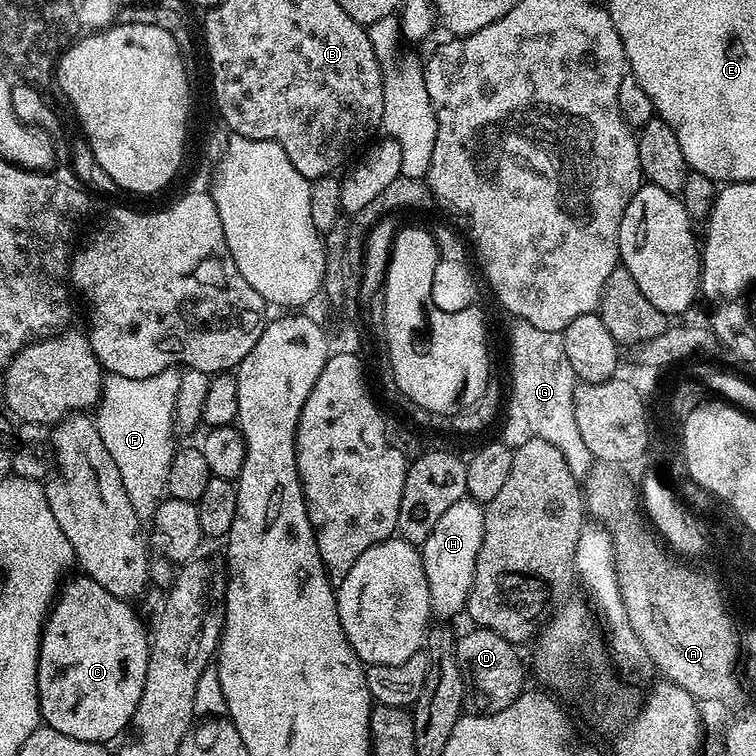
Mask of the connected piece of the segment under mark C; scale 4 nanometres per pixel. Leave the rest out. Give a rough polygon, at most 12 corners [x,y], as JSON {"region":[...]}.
{"region":[[65,579],[40,633],[40,719],[103,745],[142,698],[149,633]]}

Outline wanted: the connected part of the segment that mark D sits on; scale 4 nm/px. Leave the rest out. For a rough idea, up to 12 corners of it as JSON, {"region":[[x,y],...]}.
{"region":[[472,626],[456,641],[472,714],[526,688],[517,645]]}

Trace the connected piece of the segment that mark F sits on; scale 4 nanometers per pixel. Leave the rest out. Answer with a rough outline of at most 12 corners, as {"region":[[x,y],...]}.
{"region":[[105,375],[94,409],[130,506],[165,499],[182,375]]}

